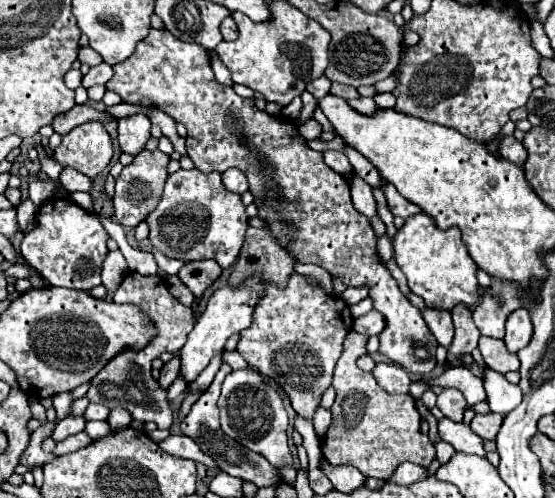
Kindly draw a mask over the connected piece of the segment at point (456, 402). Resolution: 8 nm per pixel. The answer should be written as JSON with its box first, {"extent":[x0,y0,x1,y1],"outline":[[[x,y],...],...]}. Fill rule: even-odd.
{"extent":[437,388,467,422],"outline":[[[445,388],[437,396],[437,408],[443,412],[443,416],[451,418],[453,422],[461,422],[463,414],[465,414],[465,408],[467,408],[467,400],[459,390]]]}

